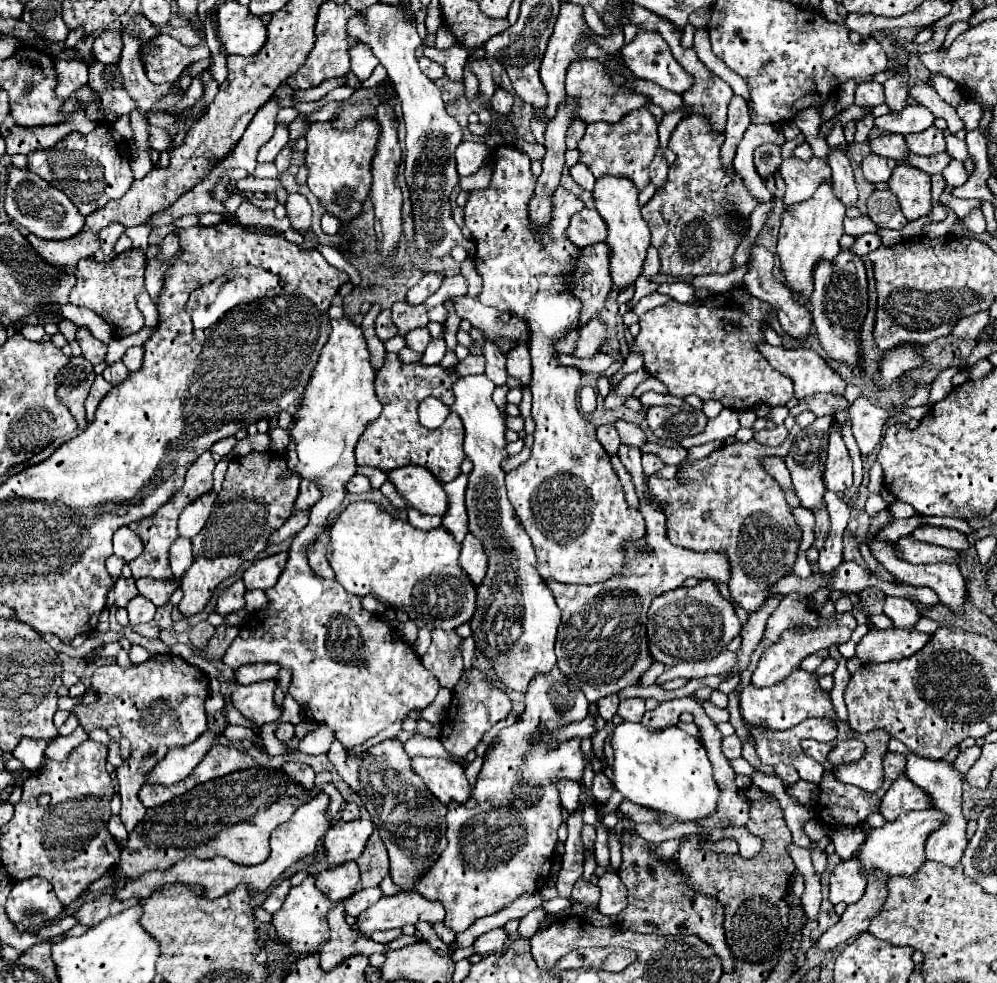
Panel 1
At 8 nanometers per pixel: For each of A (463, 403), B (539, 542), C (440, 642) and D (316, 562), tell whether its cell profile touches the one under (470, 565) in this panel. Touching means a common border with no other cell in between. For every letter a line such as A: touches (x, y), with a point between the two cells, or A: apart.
A: touches (483, 554)
B: apart
C: apart
D: apart

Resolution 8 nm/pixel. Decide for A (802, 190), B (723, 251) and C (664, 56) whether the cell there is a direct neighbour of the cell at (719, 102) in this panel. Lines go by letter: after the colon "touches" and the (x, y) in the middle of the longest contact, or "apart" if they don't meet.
A: apart
B: touches (707, 123)
C: touches (674, 57)

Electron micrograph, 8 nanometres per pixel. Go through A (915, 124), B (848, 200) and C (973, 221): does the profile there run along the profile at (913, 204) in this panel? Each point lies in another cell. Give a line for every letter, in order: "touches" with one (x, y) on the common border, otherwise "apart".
A: apart
B: apart
C: apart

